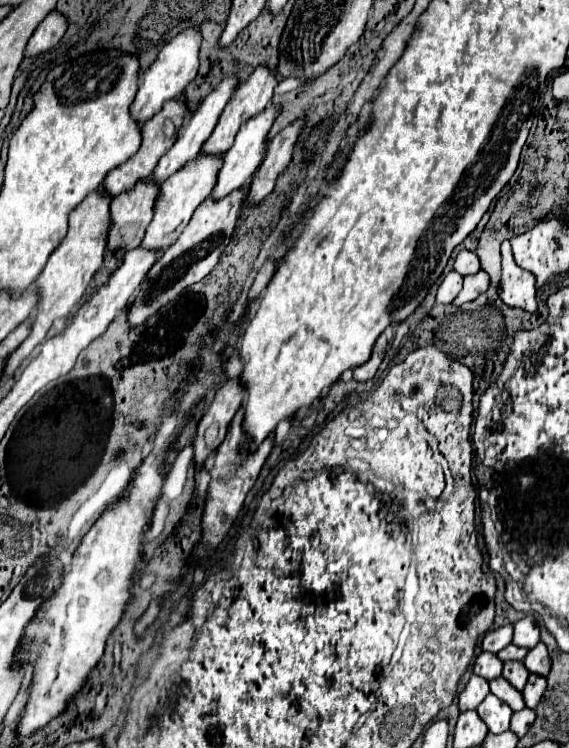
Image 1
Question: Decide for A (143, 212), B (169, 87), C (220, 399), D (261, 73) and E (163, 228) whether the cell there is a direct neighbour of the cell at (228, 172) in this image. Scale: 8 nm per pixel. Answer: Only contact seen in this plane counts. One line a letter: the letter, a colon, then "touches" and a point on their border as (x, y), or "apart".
A: apart
B: apart
C: apart
D: touches (243, 124)
E: touches (217, 175)

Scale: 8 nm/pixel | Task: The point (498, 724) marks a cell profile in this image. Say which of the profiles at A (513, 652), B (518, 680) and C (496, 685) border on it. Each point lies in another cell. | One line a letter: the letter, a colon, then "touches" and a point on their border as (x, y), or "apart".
A: apart
B: apart
C: touches (502, 701)

